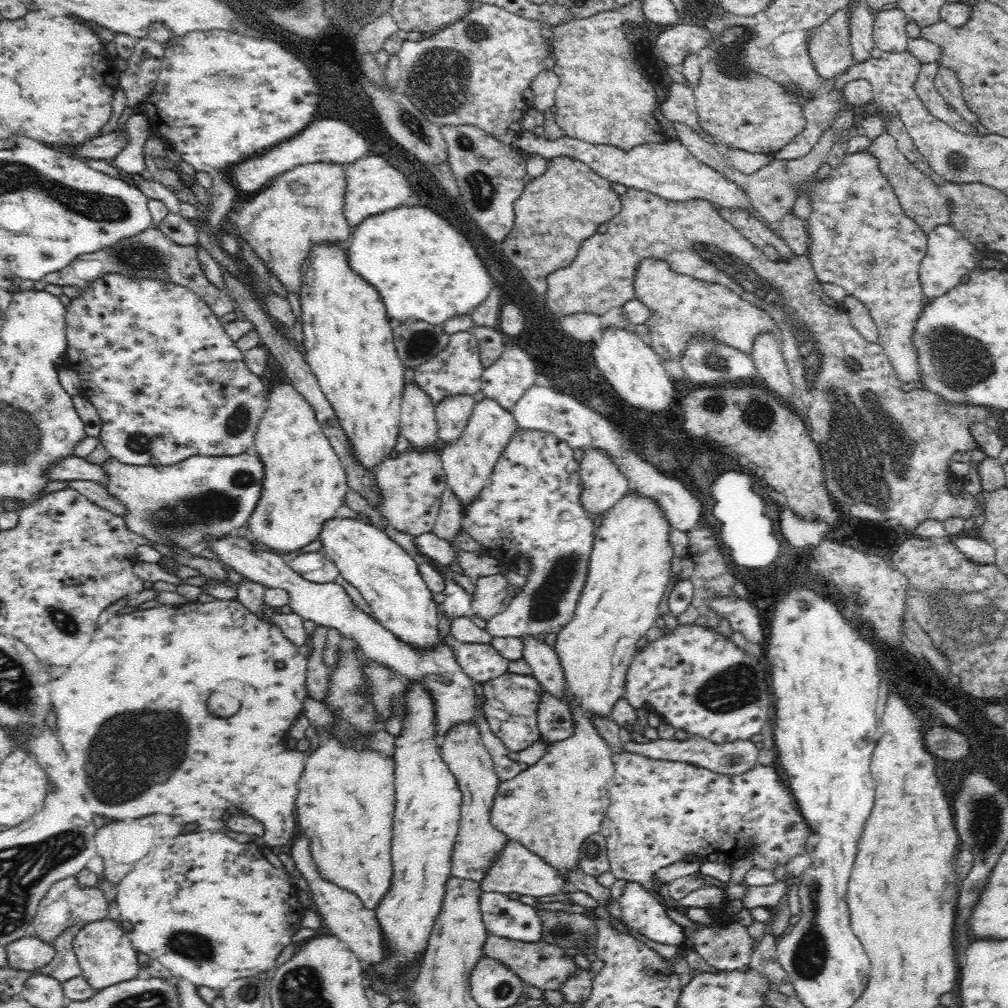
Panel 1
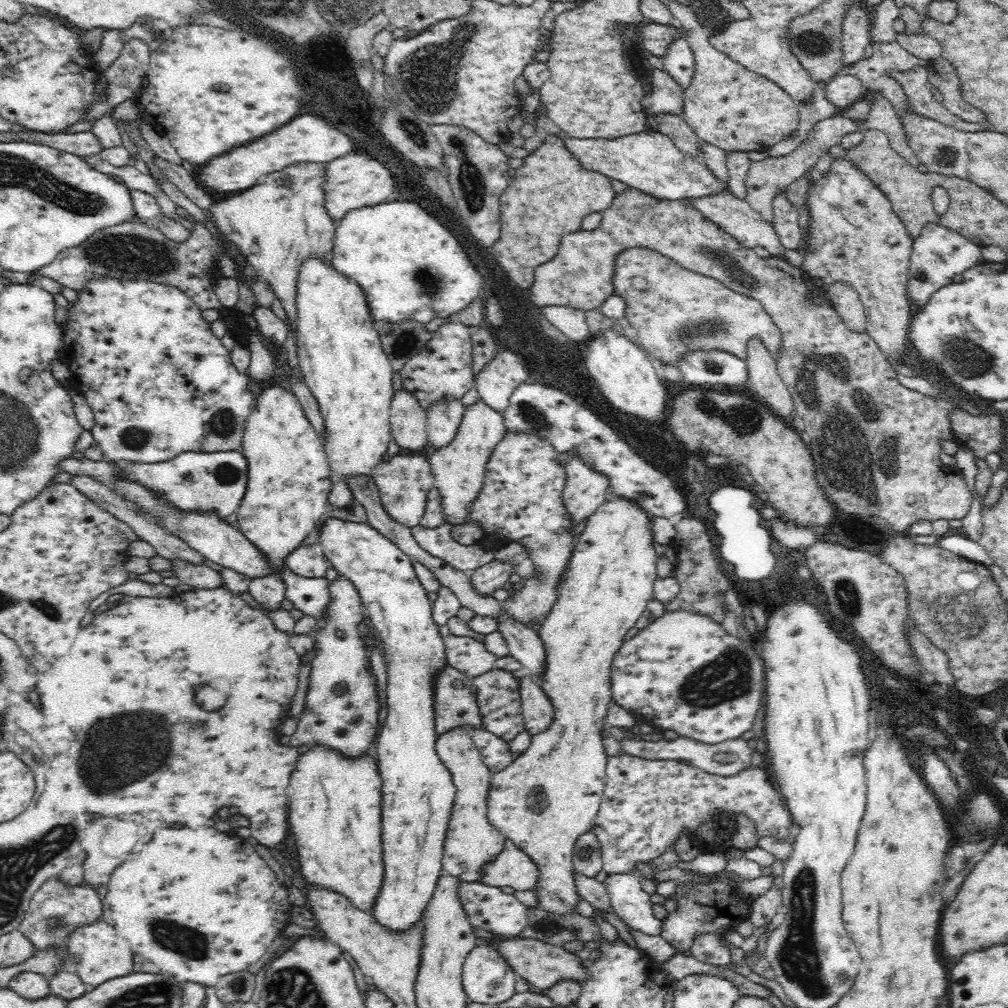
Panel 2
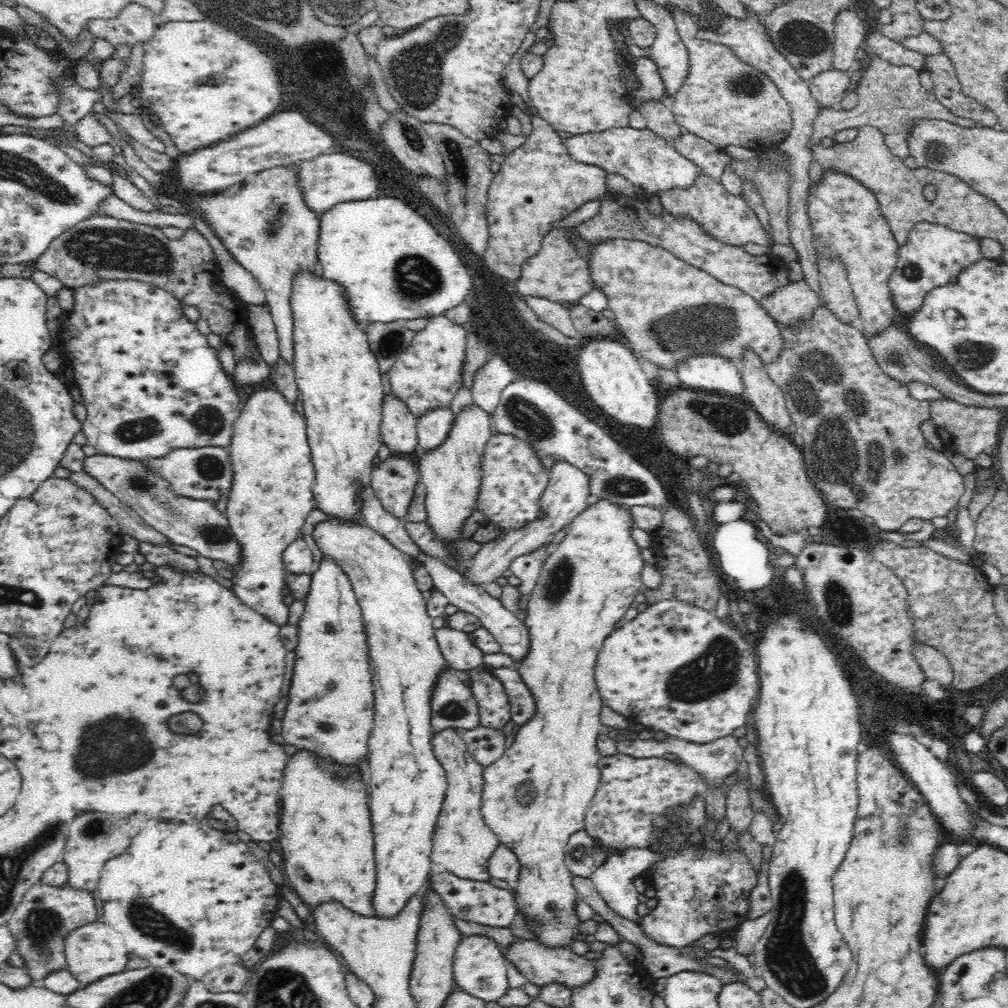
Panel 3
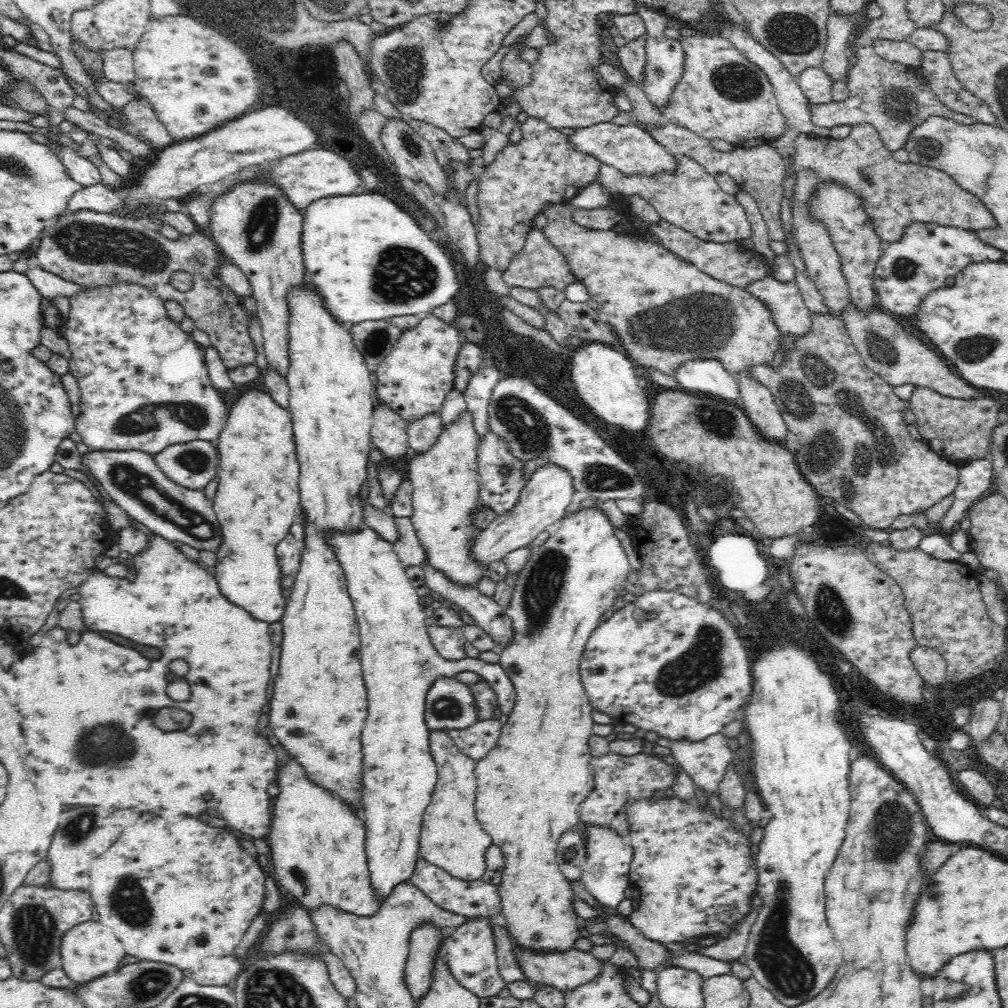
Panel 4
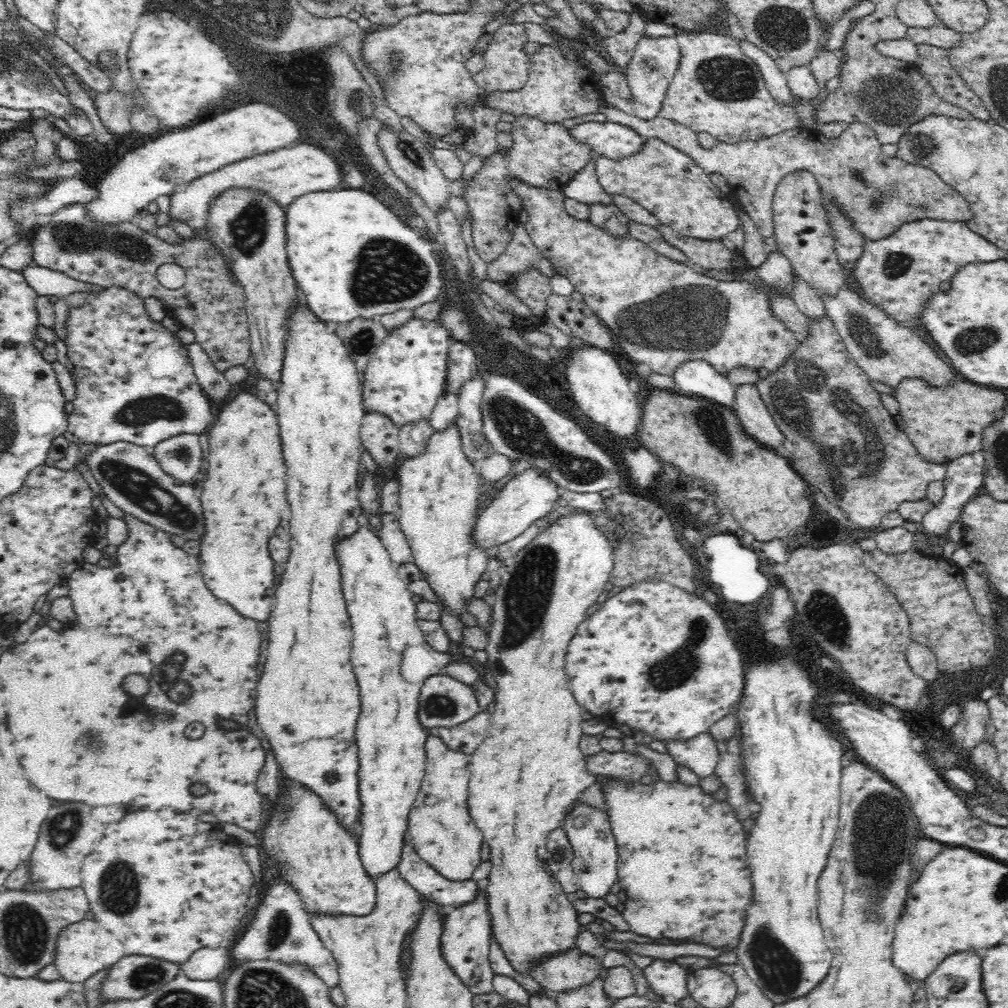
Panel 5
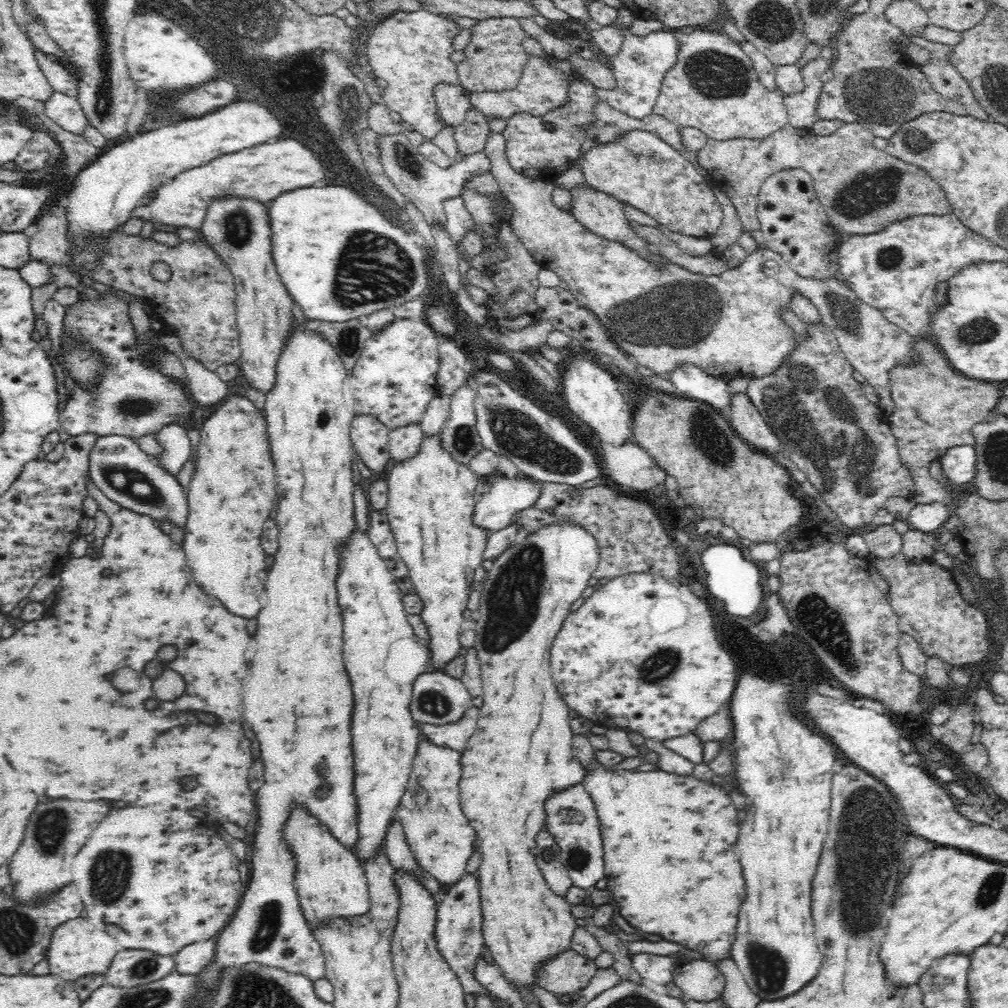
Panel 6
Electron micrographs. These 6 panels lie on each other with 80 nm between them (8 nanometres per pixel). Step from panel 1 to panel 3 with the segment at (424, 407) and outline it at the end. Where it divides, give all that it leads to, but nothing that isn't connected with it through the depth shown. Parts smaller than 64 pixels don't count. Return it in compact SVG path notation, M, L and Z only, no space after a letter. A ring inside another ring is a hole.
M386 395L382 405L382 424L380 425L381 439L393 450L394 454L408 454L418 446L417 422L420 415L412 415L409 408L401 399Z

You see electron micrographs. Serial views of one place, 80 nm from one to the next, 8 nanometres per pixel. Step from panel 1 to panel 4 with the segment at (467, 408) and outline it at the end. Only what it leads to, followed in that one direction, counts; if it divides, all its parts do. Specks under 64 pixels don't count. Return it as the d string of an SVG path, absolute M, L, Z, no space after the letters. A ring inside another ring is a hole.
M439 411L413 419L408 425L409 447L423 453L436 442L445 426Z

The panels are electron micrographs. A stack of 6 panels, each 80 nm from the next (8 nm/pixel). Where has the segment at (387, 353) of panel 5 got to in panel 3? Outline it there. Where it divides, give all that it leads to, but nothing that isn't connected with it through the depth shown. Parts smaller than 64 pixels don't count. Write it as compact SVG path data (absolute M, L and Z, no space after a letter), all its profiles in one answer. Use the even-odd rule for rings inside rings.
M434 316L428 320L428 326L424 330L417 332L414 339L414 348L408 354L397 356L397 361L388 371L390 382L390 394L394 394L394 398L401 399L405 406L409 408L412 415L423 415L426 411L434 408L442 408L449 406L454 400L456 393L463 386L463 366L466 358L467 330L464 326L456 324L445 316Z

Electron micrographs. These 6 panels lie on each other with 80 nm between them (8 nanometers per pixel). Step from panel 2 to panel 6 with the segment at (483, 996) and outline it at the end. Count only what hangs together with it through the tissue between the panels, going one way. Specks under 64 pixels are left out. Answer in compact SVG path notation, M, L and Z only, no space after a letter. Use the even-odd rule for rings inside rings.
M465 874L459 881L455 881L453 889L445 896L438 899L436 922L436 942L441 955L445 958L451 969L459 978L463 989L468 994L488 992L483 984L475 978L475 964L482 958L483 945L481 914L481 896L479 884L475 875Z

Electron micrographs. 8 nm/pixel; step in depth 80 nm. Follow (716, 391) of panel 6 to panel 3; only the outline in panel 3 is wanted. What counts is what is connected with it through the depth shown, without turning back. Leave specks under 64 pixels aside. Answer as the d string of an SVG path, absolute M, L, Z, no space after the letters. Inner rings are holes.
M704 353L698 356L690 355L677 367L681 386L692 390L711 391L716 389L717 394L740 398L744 394L744 383L740 369L741 362L733 362L732 359L724 356L712 356L711 353Z

